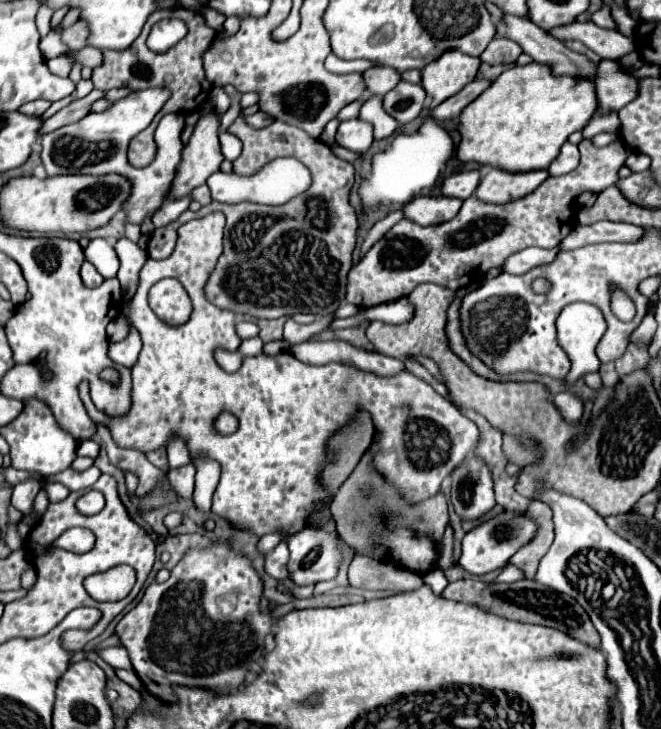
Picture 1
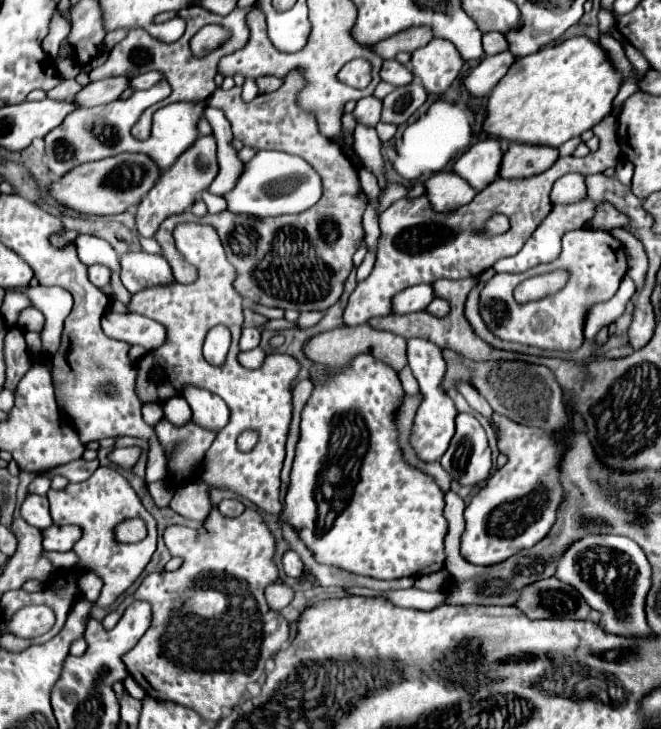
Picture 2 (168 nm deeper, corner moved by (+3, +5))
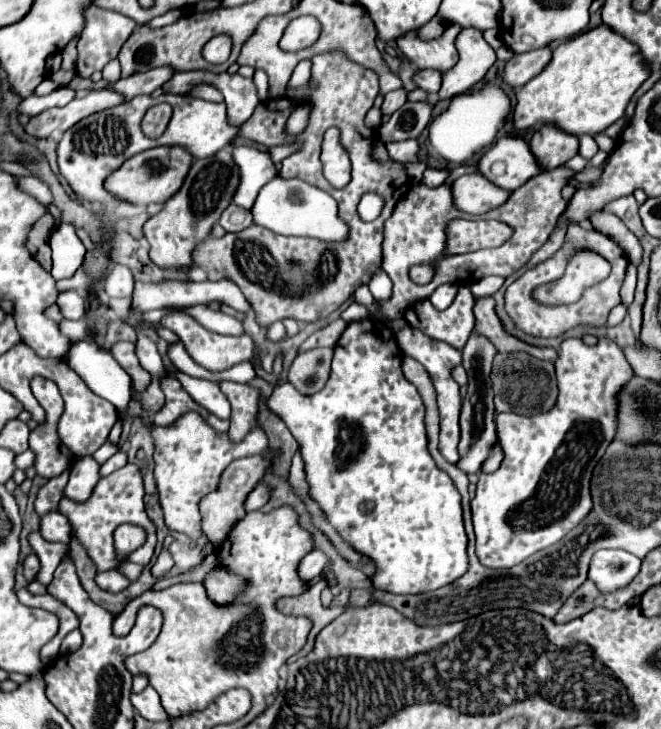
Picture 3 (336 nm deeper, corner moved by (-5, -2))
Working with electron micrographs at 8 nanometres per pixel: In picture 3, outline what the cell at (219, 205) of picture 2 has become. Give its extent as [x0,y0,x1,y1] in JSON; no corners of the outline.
[219,204,253,232]

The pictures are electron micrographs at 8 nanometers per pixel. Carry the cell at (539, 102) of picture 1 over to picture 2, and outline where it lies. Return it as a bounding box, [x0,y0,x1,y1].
[483,35,621,147]

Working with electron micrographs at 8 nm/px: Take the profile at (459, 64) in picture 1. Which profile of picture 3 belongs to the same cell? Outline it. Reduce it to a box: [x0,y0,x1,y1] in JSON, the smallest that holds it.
[397,24,461,74]

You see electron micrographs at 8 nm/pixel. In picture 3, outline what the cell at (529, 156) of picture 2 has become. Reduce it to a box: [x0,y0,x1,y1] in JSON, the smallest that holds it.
[529,128,579,170]

